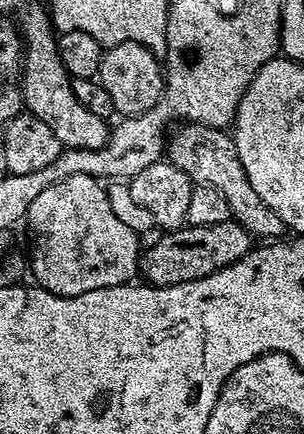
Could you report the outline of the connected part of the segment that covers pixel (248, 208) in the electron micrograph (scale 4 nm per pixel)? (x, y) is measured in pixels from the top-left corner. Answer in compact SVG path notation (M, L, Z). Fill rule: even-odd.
M184 122L179 132L170 136L165 147L166 158L177 169L181 169L191 178L192 184L204 183L213 185L229 201L231 218L240 223L251 236L259 241L275 241L284 234L285 228L281 217L257 197L253 185L249 185L249 177L245 177L245 169L241 165L241 157L237 157L235 140L222 127L206 127L200 123Z

